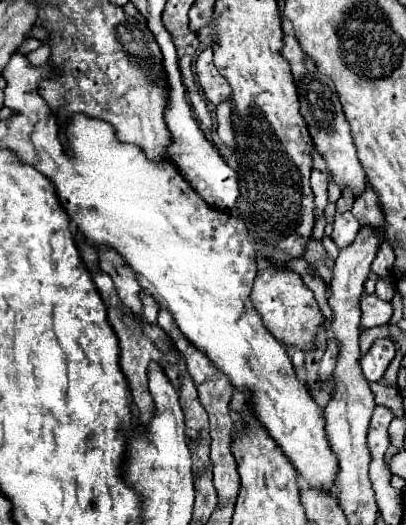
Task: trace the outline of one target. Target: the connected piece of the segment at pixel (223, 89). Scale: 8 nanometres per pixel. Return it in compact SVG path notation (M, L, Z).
M206 48L198 56L198 60L196 60L196 76L198 76L198 82L200 82L206 98L214 106L218 106L218 102L222 102L222 100L230 100L230 86L220 76L220 72L216 70L216 66L212 62L212 48Z

